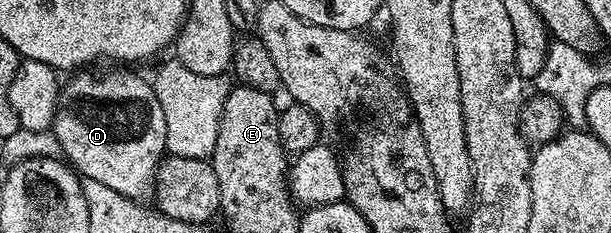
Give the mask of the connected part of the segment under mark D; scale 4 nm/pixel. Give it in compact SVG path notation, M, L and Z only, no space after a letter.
M110 68L103 78L97 78L96 75L90 74L94 72L78 72L70 78L61 83L58 91L58 106L54 116L54 122L52 125L52 133L58 141L59 151L64 155L65 161L69 163L71 167L83 179L91 178L96 180L97 183L106 184L109 188L113 188L115 192L118 192L120 196L126 196L131 198L132 201L142 204L145 203L145 198L155 193L156 186L156 175L158 172L158 164L162 161L164 155L167 153L165 146L165 122L163 109L160 108L160 102L156 98L156 92L153 90L151 83L145 78L142 79L138 74L129 74L129 69L126 68Z

